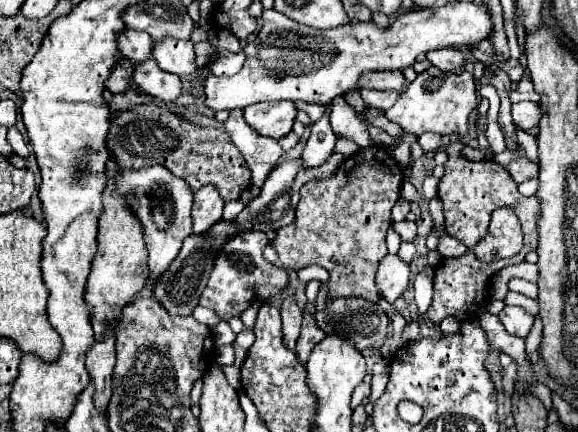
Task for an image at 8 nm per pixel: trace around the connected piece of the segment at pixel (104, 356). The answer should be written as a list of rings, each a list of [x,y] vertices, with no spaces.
[[[108,332],[102,340],[96,340],[86,354],[86,370],[94,382],[94,404],[100,412],[106,412],[106,406],[112,396],[112,370],[114,370],[114,336]]]

